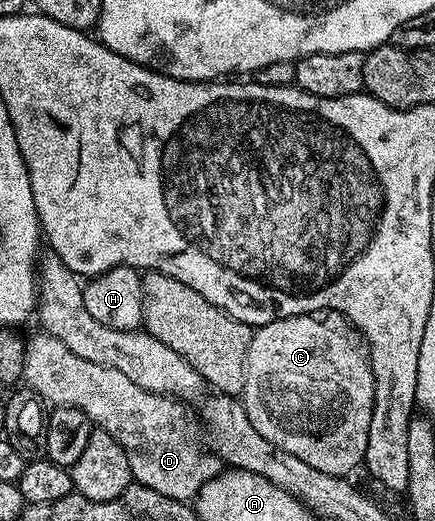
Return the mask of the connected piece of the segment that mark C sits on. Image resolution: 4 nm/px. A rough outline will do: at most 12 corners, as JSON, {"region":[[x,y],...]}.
{"region":[[341,313],[253,329],[243,404],[263,439],[348,478],[375,379]]}

